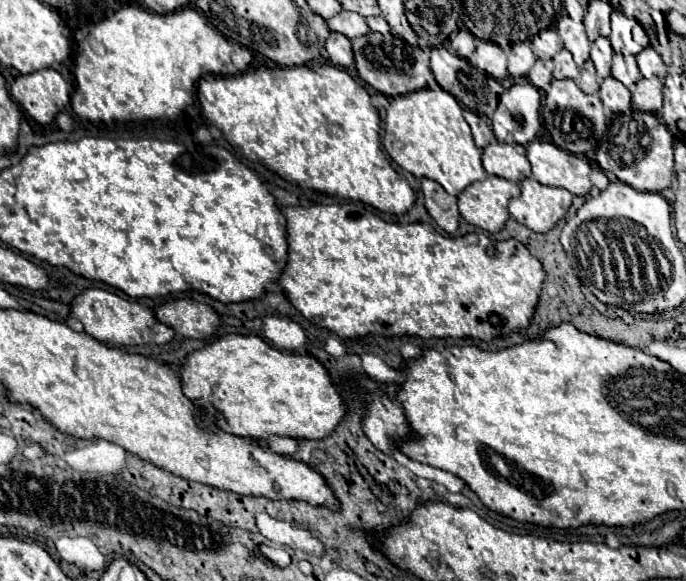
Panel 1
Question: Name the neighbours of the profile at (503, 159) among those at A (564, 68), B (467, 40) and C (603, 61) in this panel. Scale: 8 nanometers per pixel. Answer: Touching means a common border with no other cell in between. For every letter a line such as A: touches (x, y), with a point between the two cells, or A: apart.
A: apart
B: apart
C: apart

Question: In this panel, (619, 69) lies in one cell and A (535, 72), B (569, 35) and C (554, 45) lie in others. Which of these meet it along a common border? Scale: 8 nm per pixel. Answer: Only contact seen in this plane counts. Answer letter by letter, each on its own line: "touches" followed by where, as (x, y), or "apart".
A: apart
B: apart
C: apart

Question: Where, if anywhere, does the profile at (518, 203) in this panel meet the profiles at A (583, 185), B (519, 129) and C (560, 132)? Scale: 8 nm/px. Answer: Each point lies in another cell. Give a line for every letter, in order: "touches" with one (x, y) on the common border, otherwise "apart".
A: touches (552, 186)
B: apart
C: apart

